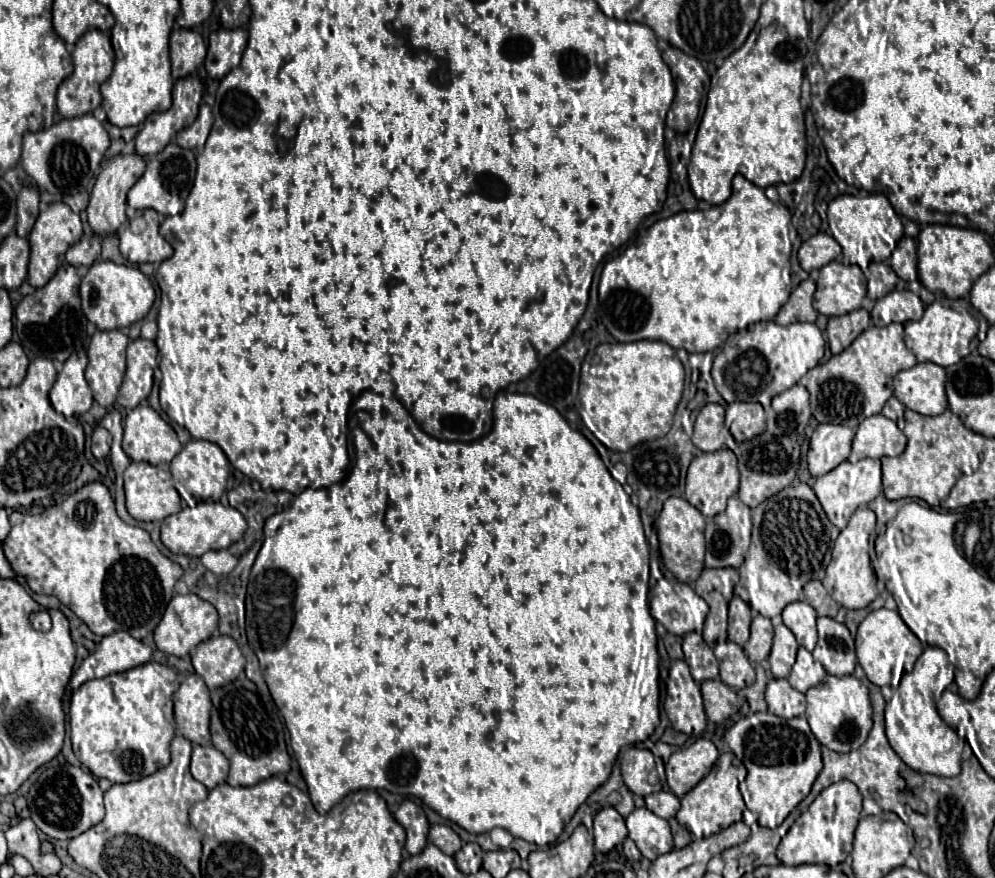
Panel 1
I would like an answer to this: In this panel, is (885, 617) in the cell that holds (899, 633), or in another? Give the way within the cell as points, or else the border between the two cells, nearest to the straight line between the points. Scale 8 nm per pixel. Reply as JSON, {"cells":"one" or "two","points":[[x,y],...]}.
{"cells":"one","points":[[892,625]]}

